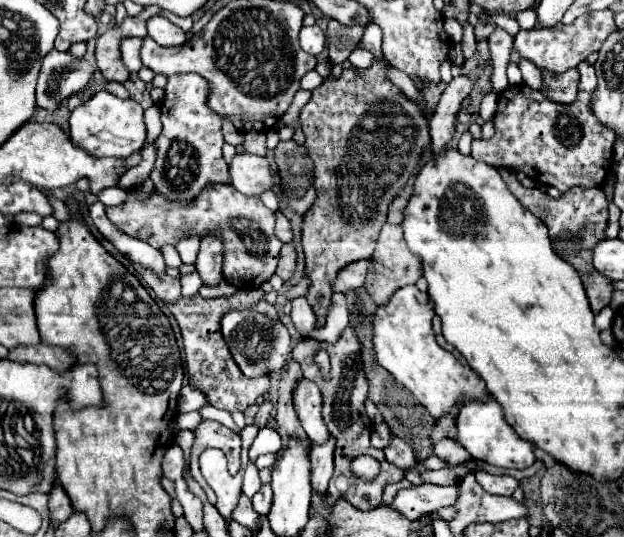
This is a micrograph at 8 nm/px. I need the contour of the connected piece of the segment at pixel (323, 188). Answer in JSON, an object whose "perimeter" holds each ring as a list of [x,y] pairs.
{"perimeter":[[[386,58],[372,62],[370,68],[344,68],[338,78],[332,74],[312,90],[310,102],[300,110],[300,124],[306,136],[306,150],[314,162],[314,188],[316,200],[304,214],[302,222],[302,246],[306,254],[306,278],[310,280],[306,300],[316,314],[316,328],[324,328],[326,314],[332,302],[332,286],[342,268],[356,260],[368,260],[374,254],[378,234],[386,222],[390,202],[410,180],[418,168],[422,152],[432,146],[430,120],[420,106],[404,96],[404,92],[388,80],[392,66]]]}

